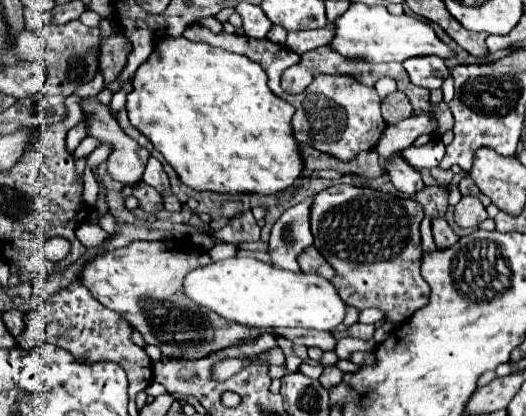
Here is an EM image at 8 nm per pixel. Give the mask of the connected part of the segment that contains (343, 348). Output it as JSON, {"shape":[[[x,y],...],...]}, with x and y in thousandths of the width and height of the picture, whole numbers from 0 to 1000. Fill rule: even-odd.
{"shape":[[[650,810],[650,815],[643,820],[643,829],[639,829],[639,853],[643,853],[646,863],[662,863],[662,853],[673,849],[673,844],[711,844],[711,839],[715,839],[711,810],[700,815],[700,820],[692,820],[692,815]]]}

